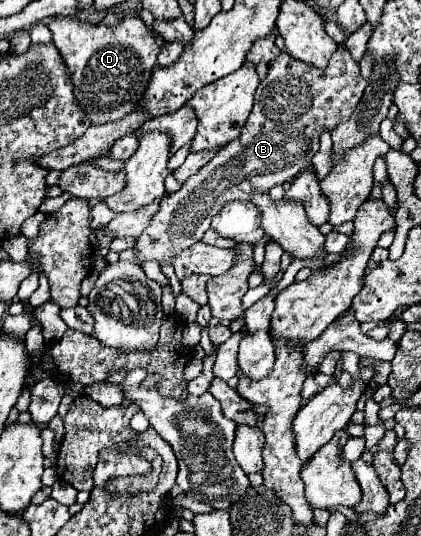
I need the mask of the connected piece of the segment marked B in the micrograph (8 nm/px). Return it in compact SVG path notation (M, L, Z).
M337 48L325 68L309 66L281 52L279 58L269 64L267 78L261 80L255 92L255 104L241 136L223 146L223 150L219 150L205 168L193 174L179 192L173 192L161 202L157 216L135 244L139 264L151 258L159 260L159 264L167 264L203 238L211 218L225 202L251 200L255 190L267 192L275 184L283 184L303 172L319 150L319 136L347 122L365 86L367 82L359 72L359 64L351 58L347 48Z

